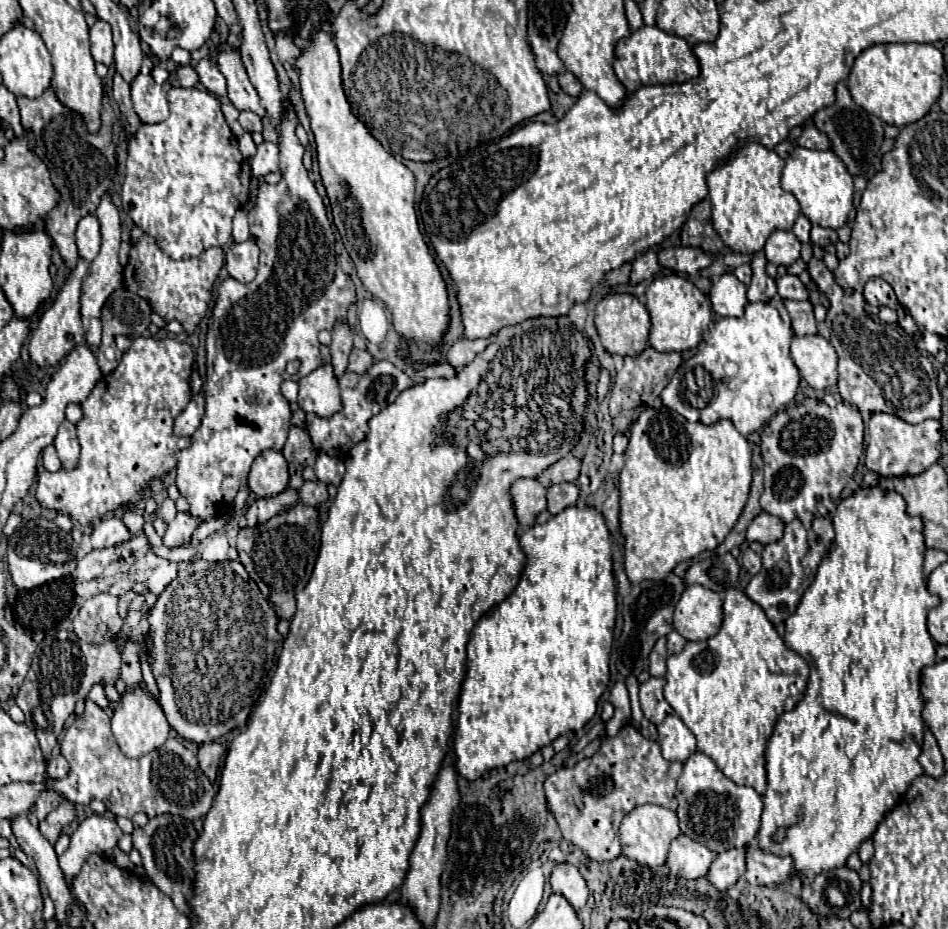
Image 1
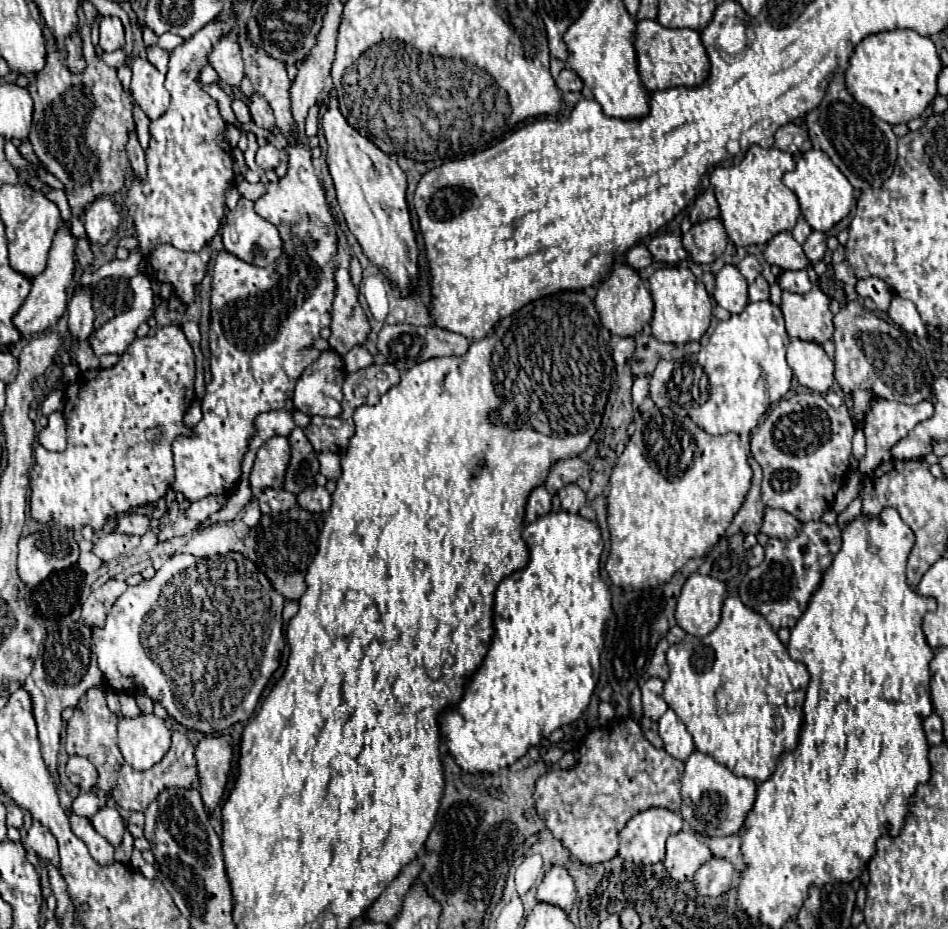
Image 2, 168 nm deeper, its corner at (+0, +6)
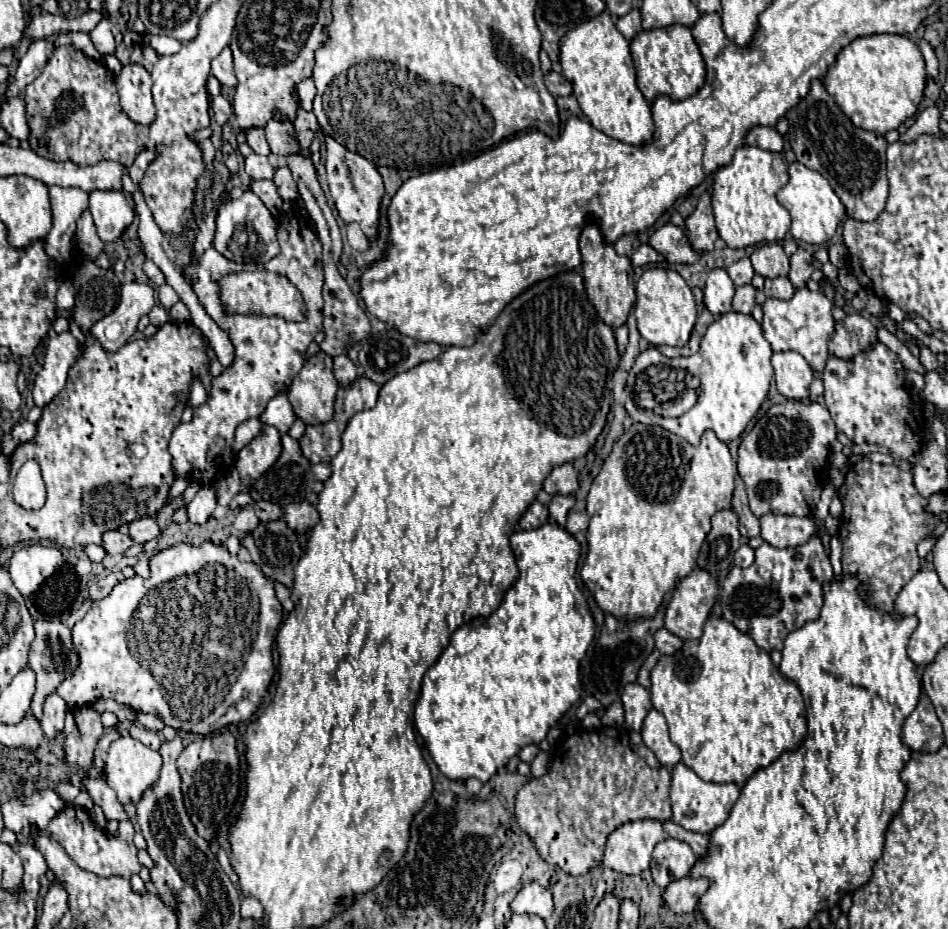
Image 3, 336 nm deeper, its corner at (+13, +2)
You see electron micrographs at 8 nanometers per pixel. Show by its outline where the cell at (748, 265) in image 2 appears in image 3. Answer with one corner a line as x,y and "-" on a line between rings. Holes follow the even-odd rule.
745,258
745,260
739,260
735,264
731,264
727,268
727,274
731,276
731,280
735,282
735,286
745,286
745,284
751,284
753,280
753,266
751,266
751,260

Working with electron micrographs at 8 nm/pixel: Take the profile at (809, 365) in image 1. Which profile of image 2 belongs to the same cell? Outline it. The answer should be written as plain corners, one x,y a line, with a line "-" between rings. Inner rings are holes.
798,338
790,340
786,362
794,370
798,382
814,392
826,394
826,390
834,384
834,362
818,342

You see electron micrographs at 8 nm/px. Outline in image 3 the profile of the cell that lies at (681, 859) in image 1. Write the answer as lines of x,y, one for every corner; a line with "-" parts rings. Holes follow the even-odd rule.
667,838
657,844
651,858
651,874
657,886
665,888
673,880
679,880
689,874
689,868
697,862
695,852
689,844
681,840

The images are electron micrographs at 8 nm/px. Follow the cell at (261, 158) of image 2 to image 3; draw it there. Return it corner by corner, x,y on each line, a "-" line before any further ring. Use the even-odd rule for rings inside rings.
251,154
245,158
245,172
253,178
253,180
271,180
273,174
275,174
275,168
269,164
269,160
265,156
257,156
257,154

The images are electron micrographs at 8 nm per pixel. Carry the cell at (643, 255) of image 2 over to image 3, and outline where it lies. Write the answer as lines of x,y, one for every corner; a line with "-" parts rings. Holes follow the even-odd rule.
641,244
641,246
633,252
631,260
633,260
633,264
635,264
635,266
647,266
647,264
663,262
663,256
661,256
655,248
651,248
649,244

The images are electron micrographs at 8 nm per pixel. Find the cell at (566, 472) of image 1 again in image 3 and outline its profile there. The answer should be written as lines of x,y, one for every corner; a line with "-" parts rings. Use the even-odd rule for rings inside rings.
563,464
553,468
553,472
545,478
543,488
555,496
555,494
563,494
563,496
575,496
575,492
579,490
579,480
577,480
577,470
571,464

